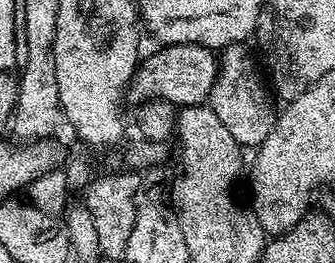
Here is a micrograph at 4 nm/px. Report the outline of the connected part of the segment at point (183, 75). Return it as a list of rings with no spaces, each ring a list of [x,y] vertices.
[[[166,44],[158,47],[154,56],[147,55],[138,63],[132,80],[129,81],[127,96],[133,102],[144,102],[146,100],[166,100],[181,108],[192,108],[206,103],[211,94],[211,86],[215,86],[217,77],[218,57],[214,49],[204,48],[198,44]]]

